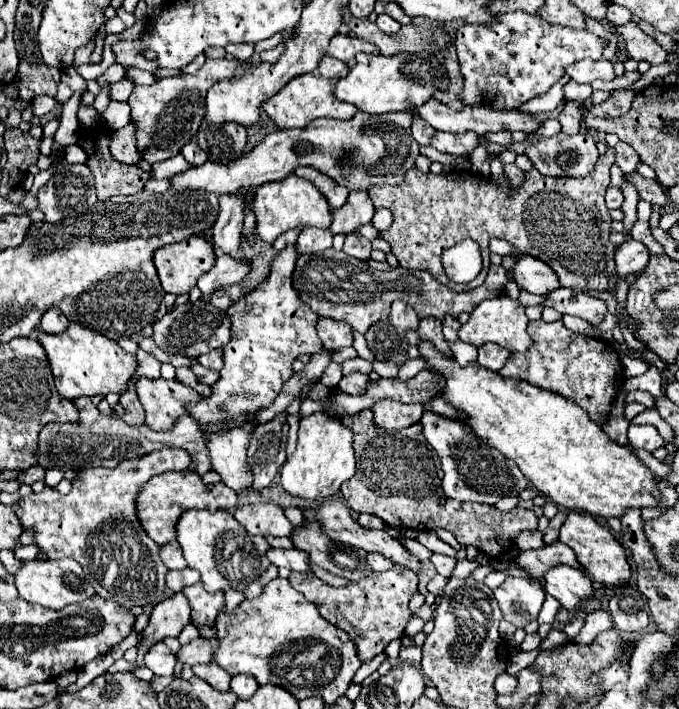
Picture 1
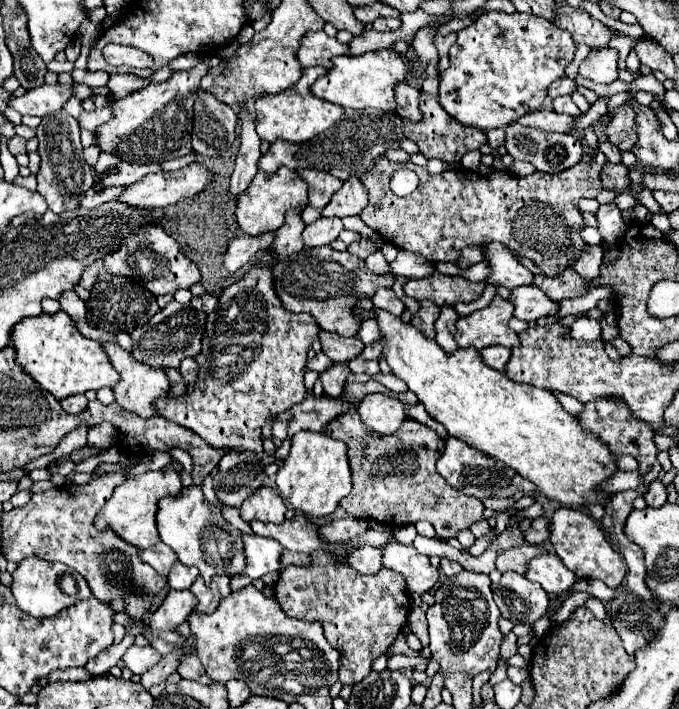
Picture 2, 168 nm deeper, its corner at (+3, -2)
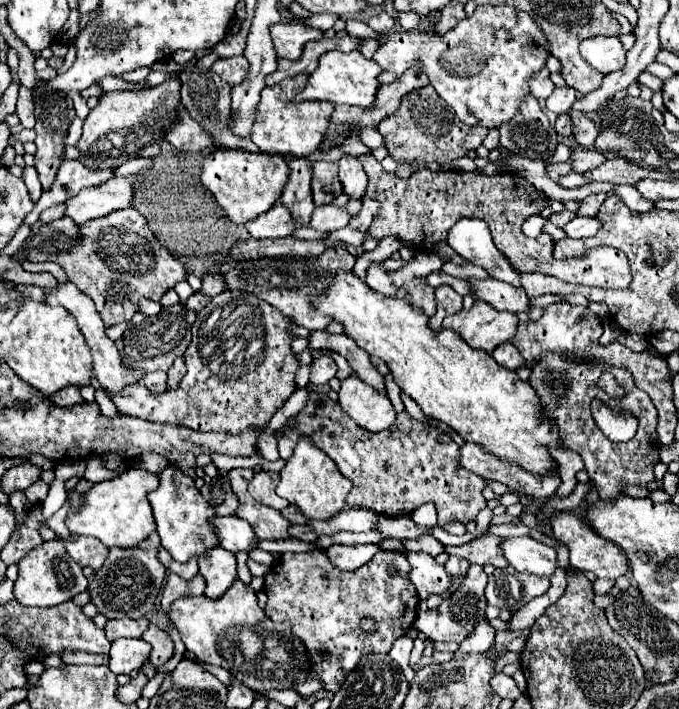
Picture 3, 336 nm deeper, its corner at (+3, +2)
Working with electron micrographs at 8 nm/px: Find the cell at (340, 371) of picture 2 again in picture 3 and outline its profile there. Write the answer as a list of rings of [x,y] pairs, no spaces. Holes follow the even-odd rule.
[[[321,352],[317,358],[313,358],[311,362],[311,382],[317,384],[317,386],[323,386],[327,384],[331,378],[335,378],[335,372],[337,372],[337,366],[335,366],[335,360],[331,358],[331,354],[327,352]]]

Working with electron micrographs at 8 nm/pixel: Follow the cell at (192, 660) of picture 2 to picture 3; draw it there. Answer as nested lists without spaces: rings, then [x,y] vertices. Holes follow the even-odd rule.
[[[149,624],[149,628],[143,632],[141,638],[147,640],[153,646],[153,650],[149,654],[149,662],[153,666],[165,664],[173,656],[173,642],[171,642],[169,634],[163,632],[163,630],[159,630],[155,624]]]

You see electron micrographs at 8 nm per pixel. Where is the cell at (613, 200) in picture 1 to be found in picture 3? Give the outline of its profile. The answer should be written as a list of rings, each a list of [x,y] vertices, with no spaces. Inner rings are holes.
[[[591,216],[591,218],[573,218],[563,230],[569,238],[587,238],[587,236],[595,236],[597,234],[597,218]]]

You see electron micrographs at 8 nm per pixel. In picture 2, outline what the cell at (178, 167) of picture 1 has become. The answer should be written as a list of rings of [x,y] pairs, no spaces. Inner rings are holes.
[[[121,162],[117,166],[115,174],[97,174],[97,180],[101,180],[105,184],[105,188],[109,186],[129,186],[139,182],[143,176],[147,174],[155,174],[161,172],[163,168],[159,164],[129,164],[129,162]]]

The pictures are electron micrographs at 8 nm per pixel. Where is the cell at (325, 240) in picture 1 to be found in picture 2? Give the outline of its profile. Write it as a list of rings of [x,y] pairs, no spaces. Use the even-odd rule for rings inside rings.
[[[315,220],[309,226],[305,226],[303,230],[303,242],[309,248],[317,248],[317,246],[325,246],[331,244],[339,232],[343,230],[343,222],[341,220]]]

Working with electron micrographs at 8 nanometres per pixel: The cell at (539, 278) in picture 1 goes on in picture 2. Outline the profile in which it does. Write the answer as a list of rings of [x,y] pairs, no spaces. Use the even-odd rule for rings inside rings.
[[[491,242],[483,248],[487,254],[485,260],[491,266],[491,276],[487,276],[487,284],[507,286],[511,290],[533,284],[533,272],[529,272],[523,264],[519,264],[505,244]]]

